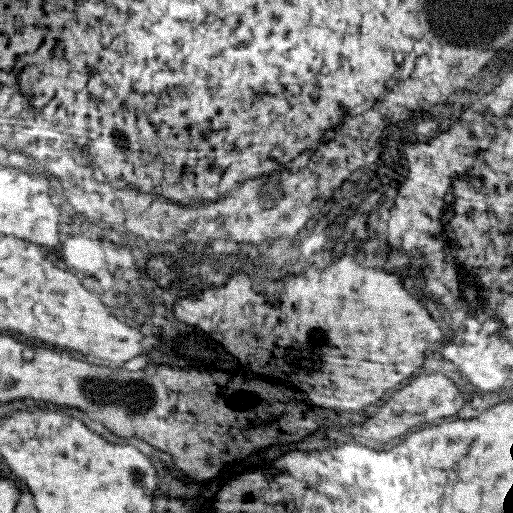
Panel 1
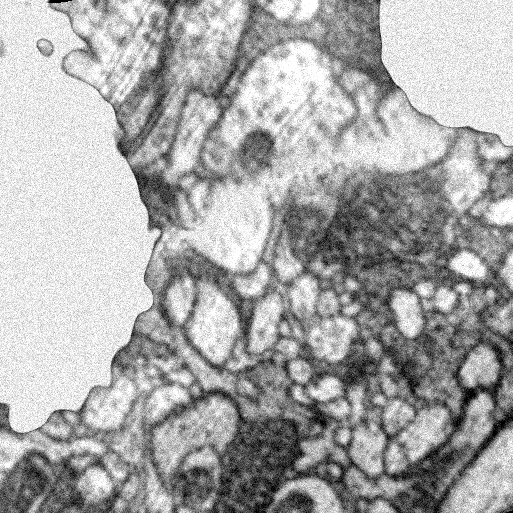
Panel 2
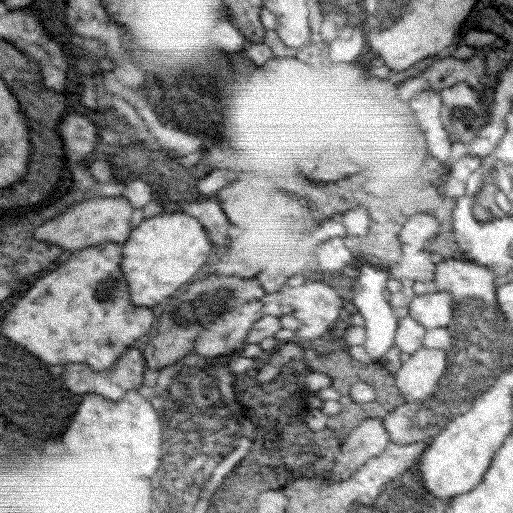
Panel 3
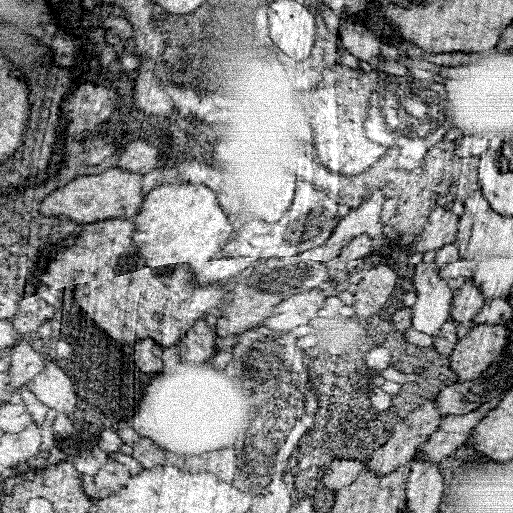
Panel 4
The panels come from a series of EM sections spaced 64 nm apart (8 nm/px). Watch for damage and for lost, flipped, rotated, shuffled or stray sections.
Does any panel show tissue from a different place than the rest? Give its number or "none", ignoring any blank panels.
1

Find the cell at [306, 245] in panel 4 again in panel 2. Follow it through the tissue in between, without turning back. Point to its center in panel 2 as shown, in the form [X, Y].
[263, 334]

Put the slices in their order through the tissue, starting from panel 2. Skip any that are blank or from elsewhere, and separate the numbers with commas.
2, 3, 4

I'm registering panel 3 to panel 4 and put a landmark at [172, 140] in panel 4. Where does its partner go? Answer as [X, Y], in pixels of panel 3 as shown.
[163, 180]

